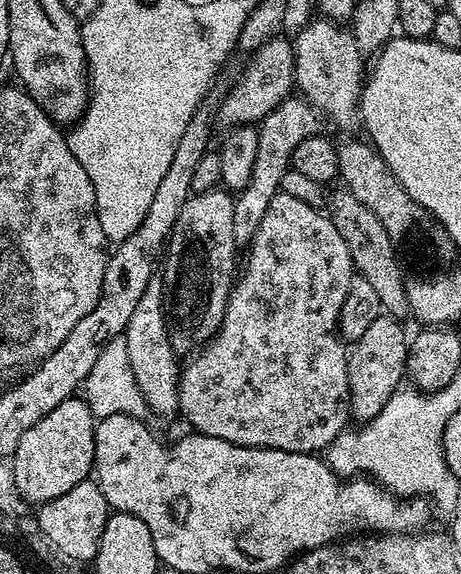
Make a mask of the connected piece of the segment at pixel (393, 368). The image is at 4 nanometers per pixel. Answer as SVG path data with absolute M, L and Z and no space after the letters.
M387 313L381 314L380 319L371 323L370 329L366 329L366 333L351 344L348 353L348 406L351 418L357 424L367 425L371 419L378 417L378 413L382 413L382 405L386 405L386 401L390 401L392 394L400 390L405 382L410 339L407 334L404 336L404 326L401 320Z

